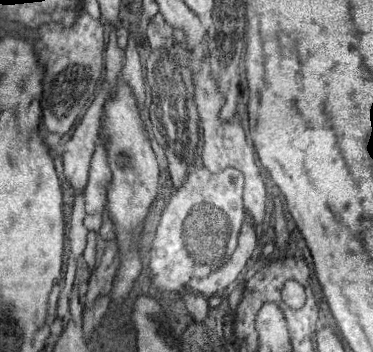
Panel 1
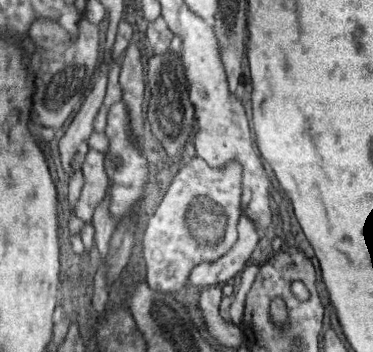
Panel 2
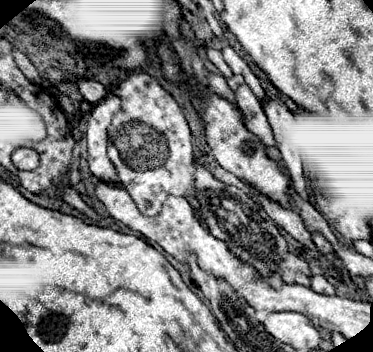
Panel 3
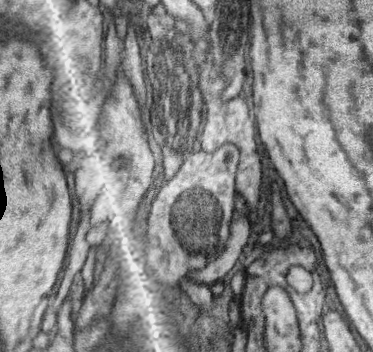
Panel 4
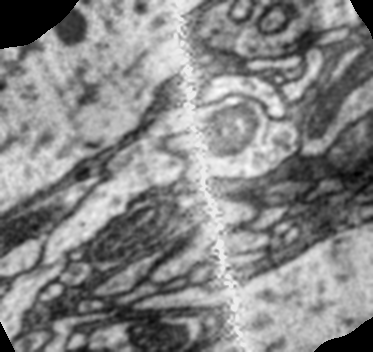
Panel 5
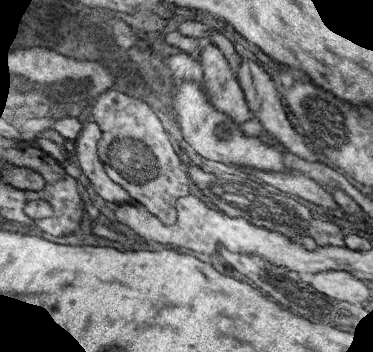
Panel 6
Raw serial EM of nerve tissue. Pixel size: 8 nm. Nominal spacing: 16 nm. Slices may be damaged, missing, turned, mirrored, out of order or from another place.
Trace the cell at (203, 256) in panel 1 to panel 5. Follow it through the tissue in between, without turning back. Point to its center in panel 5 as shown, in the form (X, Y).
(239, 137)

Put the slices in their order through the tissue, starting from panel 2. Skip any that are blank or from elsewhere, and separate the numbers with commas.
2, 5, 6, 3, 1, 4

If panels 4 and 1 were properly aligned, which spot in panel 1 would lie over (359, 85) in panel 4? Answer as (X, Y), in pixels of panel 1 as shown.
(361, 92)

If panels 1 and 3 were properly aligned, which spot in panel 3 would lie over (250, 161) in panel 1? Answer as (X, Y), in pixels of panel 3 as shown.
(144, 231)

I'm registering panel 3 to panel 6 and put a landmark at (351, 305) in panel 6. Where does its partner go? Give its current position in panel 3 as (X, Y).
(295, 351)

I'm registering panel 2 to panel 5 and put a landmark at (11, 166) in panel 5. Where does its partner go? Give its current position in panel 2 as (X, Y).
(280, 21)

